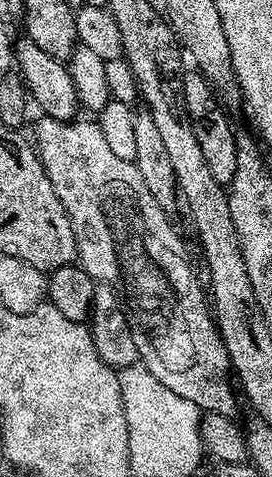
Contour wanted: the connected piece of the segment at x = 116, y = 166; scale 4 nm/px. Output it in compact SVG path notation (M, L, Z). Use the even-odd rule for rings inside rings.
M50 116L38 121L35 139L37 156L47 170L47 178L51 178L51 186L55 186L55 194L71 218L77 260L93 281L109 284L117 293L129 318L131 338L137 347L140 363L151 370L151 374L155 374L167 390L179 394L179 398L187 398L187 402L200 408L202 413L236 417L239 392L202 281L201 284L197 281L192 266L185 261L185 244L173 229L172 222L165 217L168 216L166 209L151 198L151 190L147 190L147 182L143 182L143 174L139 174L136 163L118 158L113 153L111 146L107 146L107 138L103 138L100 123L93 121L92 124L84 118L56 120Z

